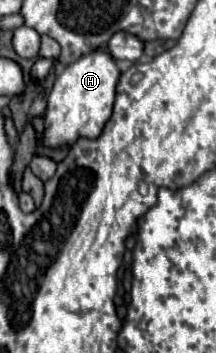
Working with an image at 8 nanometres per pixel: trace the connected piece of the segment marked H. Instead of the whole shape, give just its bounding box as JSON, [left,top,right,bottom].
[41,51,121,147]

